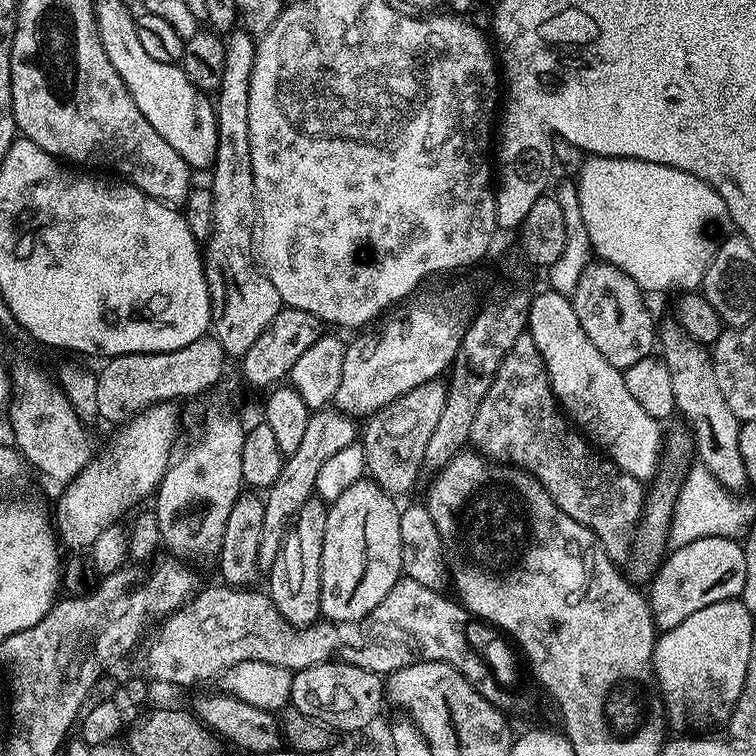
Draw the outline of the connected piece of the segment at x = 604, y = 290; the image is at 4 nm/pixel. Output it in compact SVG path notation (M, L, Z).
M590 262L586 270L582 270L570 299L586 338L598 346L598 354L602 354L610 366L623 370L653 355L655 348L652 347L658 344L658 328L655 323L652 325L652 316L644 305L645 293L634 282L634 278L615 265Z

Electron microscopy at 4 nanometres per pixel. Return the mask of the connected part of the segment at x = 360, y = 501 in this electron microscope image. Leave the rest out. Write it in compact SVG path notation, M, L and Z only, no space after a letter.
M371 478L354 483L329 505L322 550L320 611L325 619L361 620L402 578L401 507Z

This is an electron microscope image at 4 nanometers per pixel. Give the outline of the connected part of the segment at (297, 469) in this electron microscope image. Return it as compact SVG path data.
M335 410L313 411L306 422L306 430L302 437L302 443L298 450L294 450L287 455L282 474L273 482L263 497L265 513L262 523L261 545L258 546L257 562L261 569L271 569L275 565L282 541L290 527L290 521L295 517L296 512L308 499L313 497L318 482L318 474L322 471L322 466L333 454L338 454L338 450L350 444L357 443L358 426L355 421Z

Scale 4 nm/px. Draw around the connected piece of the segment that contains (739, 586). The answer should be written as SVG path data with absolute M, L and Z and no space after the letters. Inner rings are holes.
M721 536L698 538L698 542L686 542L686 546L671 549L655 569L654 575L656 577L652 580L652 589L646 592L646 599L653 625L665 630L678 626L690 614L695 614L714 602L743 597L746 558L743 547L737 541Z

